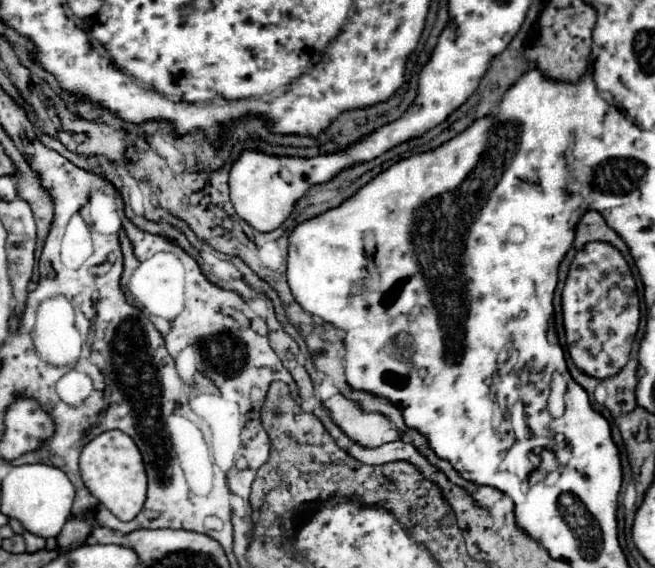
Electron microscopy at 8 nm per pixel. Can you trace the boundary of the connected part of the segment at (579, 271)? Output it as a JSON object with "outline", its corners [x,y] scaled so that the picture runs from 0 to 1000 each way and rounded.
{"outline":[[[915,424],[896,428],[896,435],[881,442],[860,505],[863,600],[875,639],[908,667],[942,660],[960,632],[976,555],[969,491],[951,449],[930,428]]]}

